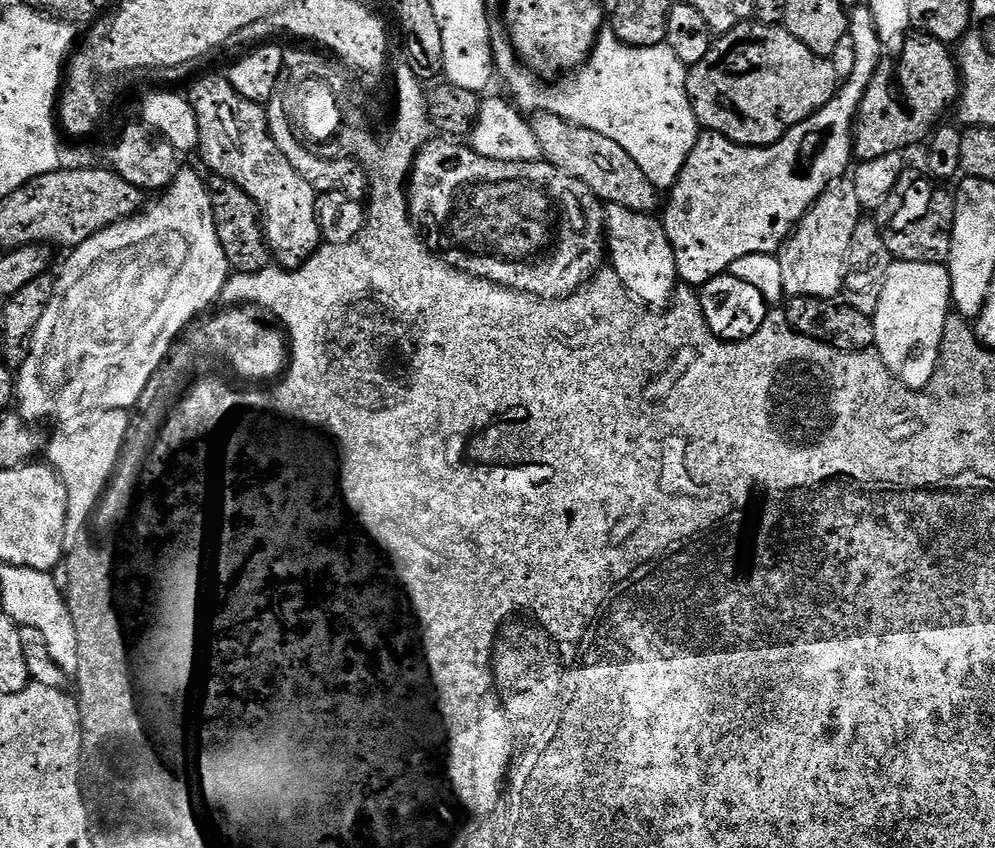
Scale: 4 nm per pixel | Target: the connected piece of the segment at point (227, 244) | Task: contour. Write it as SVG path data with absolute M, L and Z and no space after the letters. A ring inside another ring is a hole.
M212 176L207 181L210 194L210 206L214 210L214 226L218 234L218 242L226 254L226 262L233 273L258 274L273 263L274 257L268 247L268 238L264 234L264 225L260 219L260 211L246 194L234 182L221 176Z

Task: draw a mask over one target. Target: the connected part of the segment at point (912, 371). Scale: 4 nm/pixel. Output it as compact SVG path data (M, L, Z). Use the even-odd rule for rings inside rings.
M897 260L888 267L888 275L879 285L876 298L876 312L872 316L876 335L874 351L906 387L917 390L929 387L938 366L942 338L952 308L952 283L947 267Z

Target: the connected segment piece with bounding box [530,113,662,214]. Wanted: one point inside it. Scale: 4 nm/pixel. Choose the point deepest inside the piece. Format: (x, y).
(615, 178)

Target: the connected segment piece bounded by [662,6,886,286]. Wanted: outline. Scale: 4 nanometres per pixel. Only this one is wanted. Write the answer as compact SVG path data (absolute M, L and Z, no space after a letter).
M867 6L851 9L848 37L854 42L854 74L837 87L830 103L794 125L778 143L769 144L767 148L745 148L722 138L722 134L717 132L704 130L697 135L694 150L690 150L690 158L686 158L686 166L682 166L662 208L662 223L674 250L676 274L685 285L702 286L716 276L725 275L732 264L738 262L738 258L746 258L746 254L779 253L793 228L828 189L830 182L841 179L849 171L854 160L852 129L856 112L874 74L881 71L880 59L885 59L886 53L874 26L874 14L870 14Z

